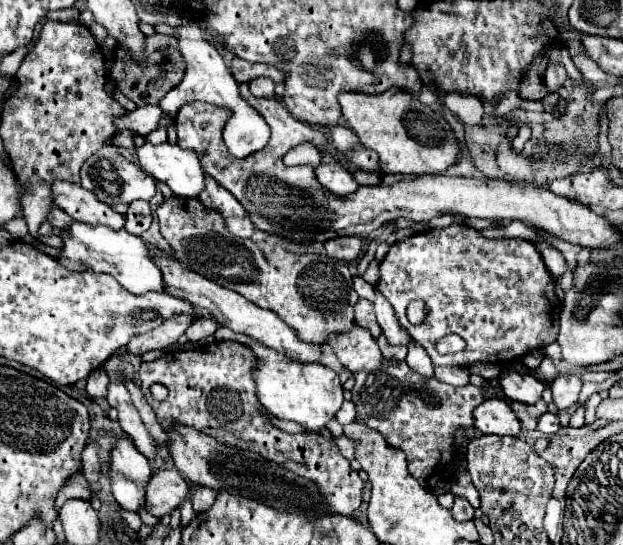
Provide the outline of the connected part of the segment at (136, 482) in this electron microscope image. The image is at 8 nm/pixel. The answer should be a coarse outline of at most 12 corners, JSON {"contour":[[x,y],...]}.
{"contour":[[130,440],[112,450],[112,494],[130,512],[146,506],[148,458]]}

